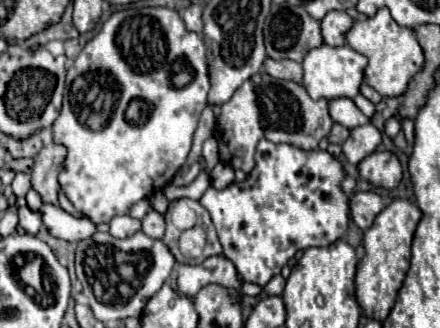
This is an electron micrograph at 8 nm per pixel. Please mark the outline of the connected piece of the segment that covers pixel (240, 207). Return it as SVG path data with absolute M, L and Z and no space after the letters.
M264 138L258 142L254 162L256 166L244 182L232 182L220 192L204 192L200 204L210 212L224 256L234 262L242 280L266 286L298 250L326 246L326 242L332 244L344 238L350 222L350 202L348 194L342 190L342 180L346 176L344 166L326 150L302 150L292 144L274 144Z

